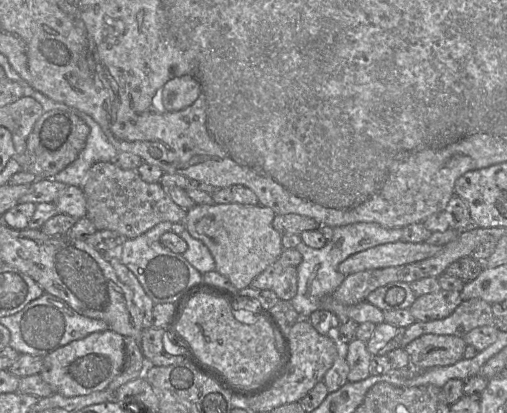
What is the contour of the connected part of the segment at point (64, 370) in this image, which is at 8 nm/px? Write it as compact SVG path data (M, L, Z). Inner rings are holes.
M111 329L94 332L49 353L40 372L54 393L65 397L88 395L107 389L124 364L124 336Z

